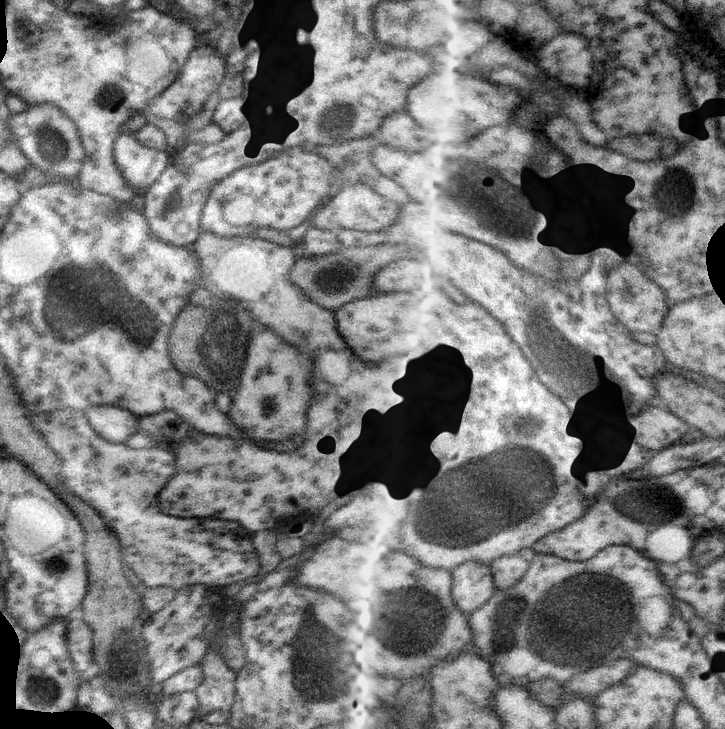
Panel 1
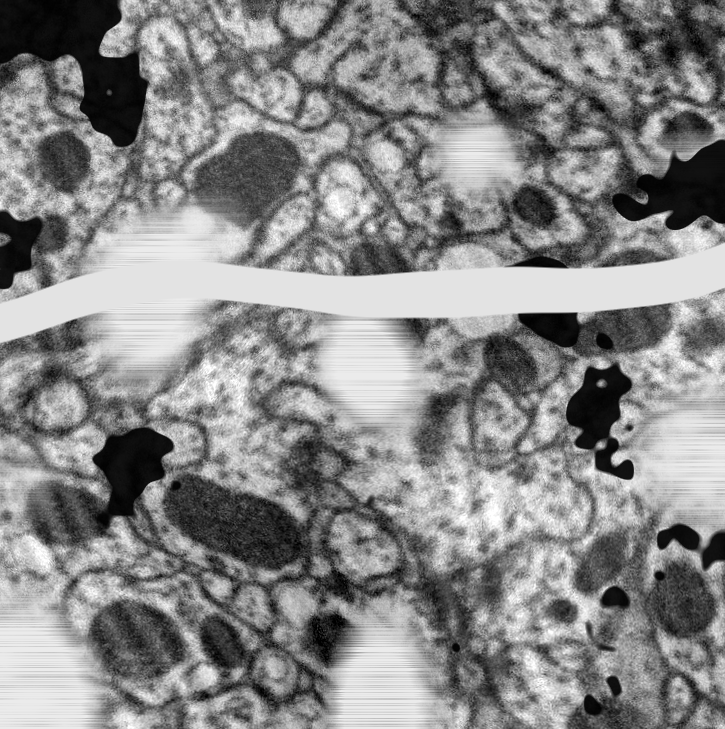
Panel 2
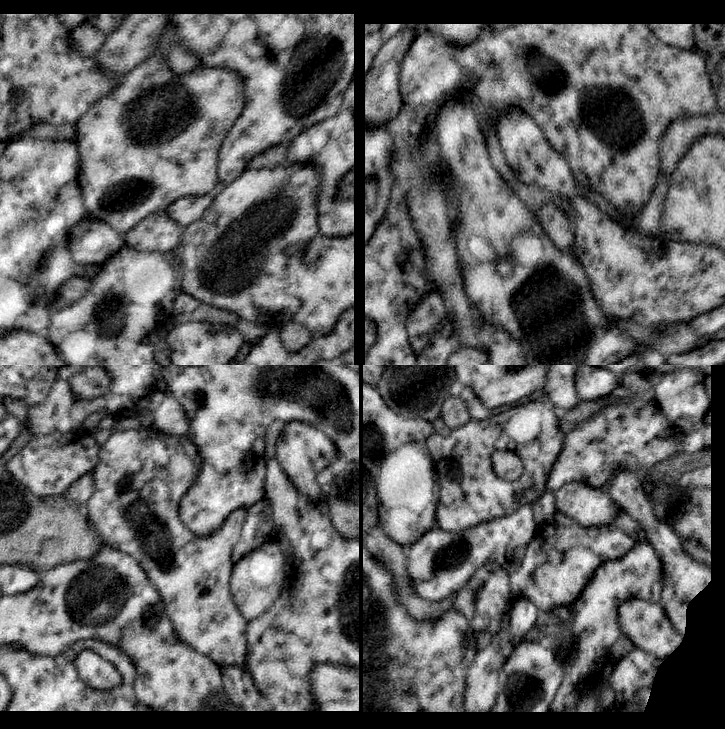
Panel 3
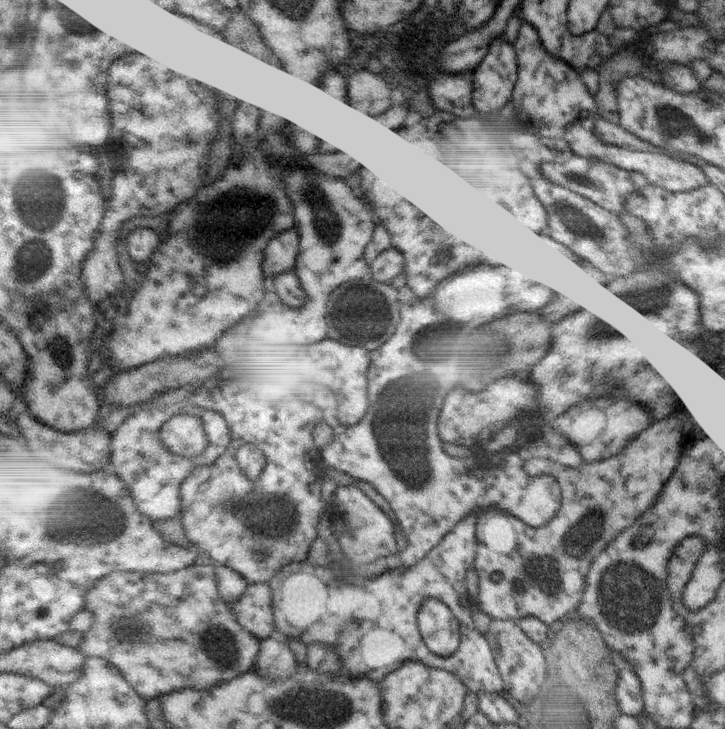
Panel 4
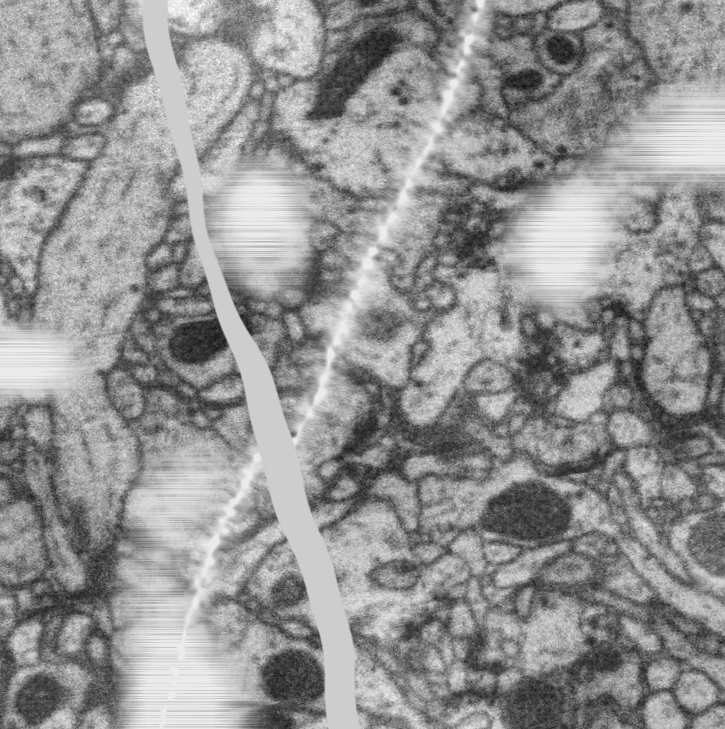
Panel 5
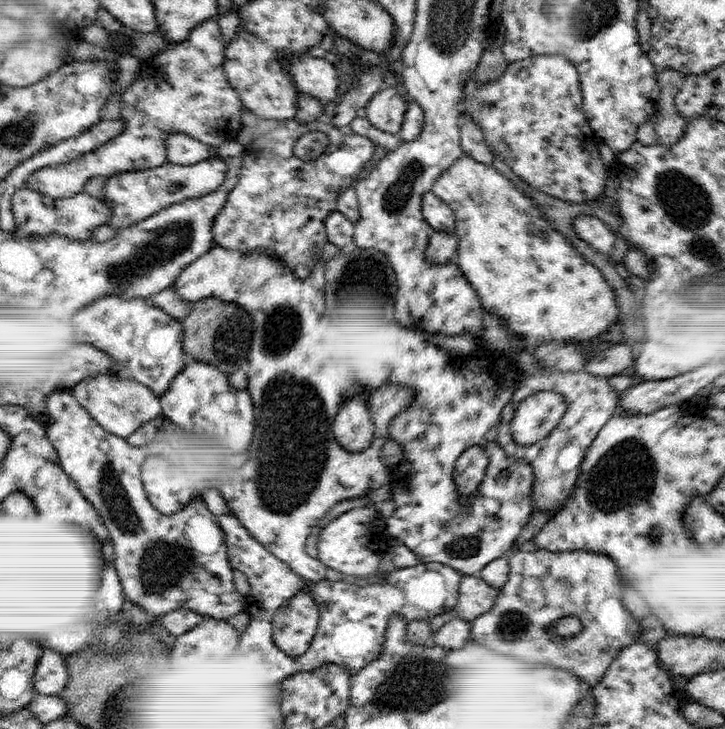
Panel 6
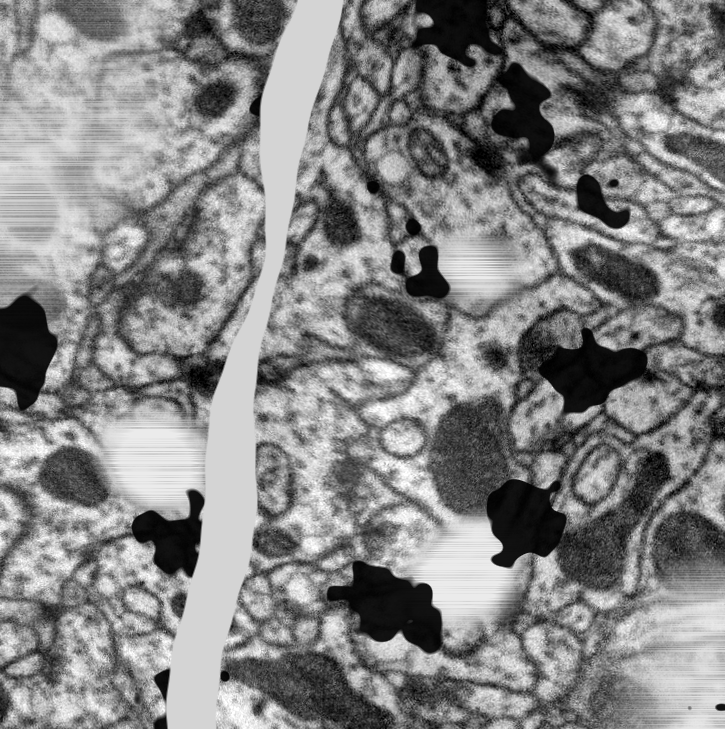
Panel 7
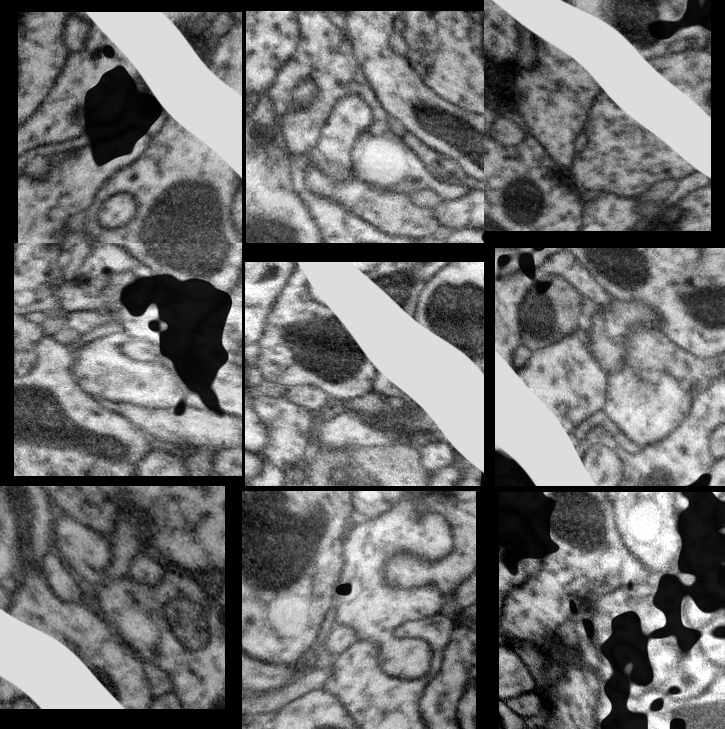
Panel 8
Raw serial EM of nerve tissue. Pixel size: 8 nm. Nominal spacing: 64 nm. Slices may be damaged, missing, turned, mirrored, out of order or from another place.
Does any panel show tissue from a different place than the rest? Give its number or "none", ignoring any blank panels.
5

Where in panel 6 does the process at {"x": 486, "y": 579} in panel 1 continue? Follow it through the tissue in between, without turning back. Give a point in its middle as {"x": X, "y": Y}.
{"x": 475, "y": 597}

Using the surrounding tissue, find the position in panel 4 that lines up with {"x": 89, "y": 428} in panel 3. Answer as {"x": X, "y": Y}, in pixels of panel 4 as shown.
{"x": 481, "y": 626}

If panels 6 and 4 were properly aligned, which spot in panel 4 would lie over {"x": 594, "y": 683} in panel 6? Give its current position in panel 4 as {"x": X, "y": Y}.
{"x": 139, "y": 693}

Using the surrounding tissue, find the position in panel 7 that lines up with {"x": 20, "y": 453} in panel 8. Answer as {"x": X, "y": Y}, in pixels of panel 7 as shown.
{"x": 298, "y": 723}

